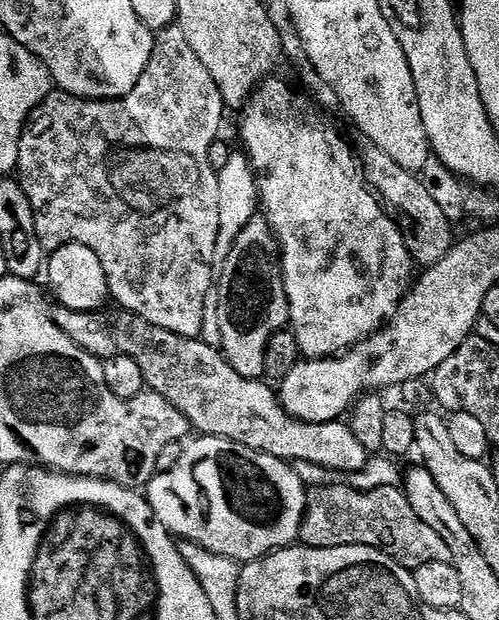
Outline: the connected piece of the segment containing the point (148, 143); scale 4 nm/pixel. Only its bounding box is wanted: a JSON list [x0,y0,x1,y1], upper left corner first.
[17,24,225,338]

